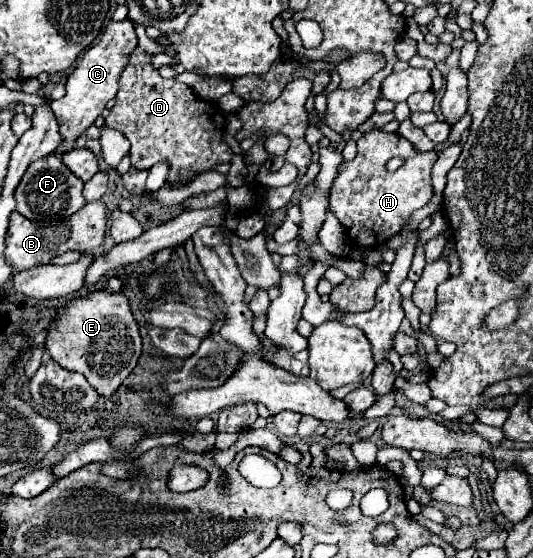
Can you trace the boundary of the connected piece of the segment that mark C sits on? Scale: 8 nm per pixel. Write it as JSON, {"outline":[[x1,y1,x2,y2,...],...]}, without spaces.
{"outline":[[130,18,126,20,110,20,104,28,104,34,98,44,88,48,88,52,82,56,82,60,76,64,74,72,68,76,66,82,66,96,60,100,52,100,52,110,58,116,60,122,60,134,64,142,56,148,56,152,64,154,74,148,76,138,90,126,94,120,102,114,106,108,106,102,116,96,118,90,118,78,124,70,124,64,128,64,128,56,138,48,138,38,134,32,134,22]]}

